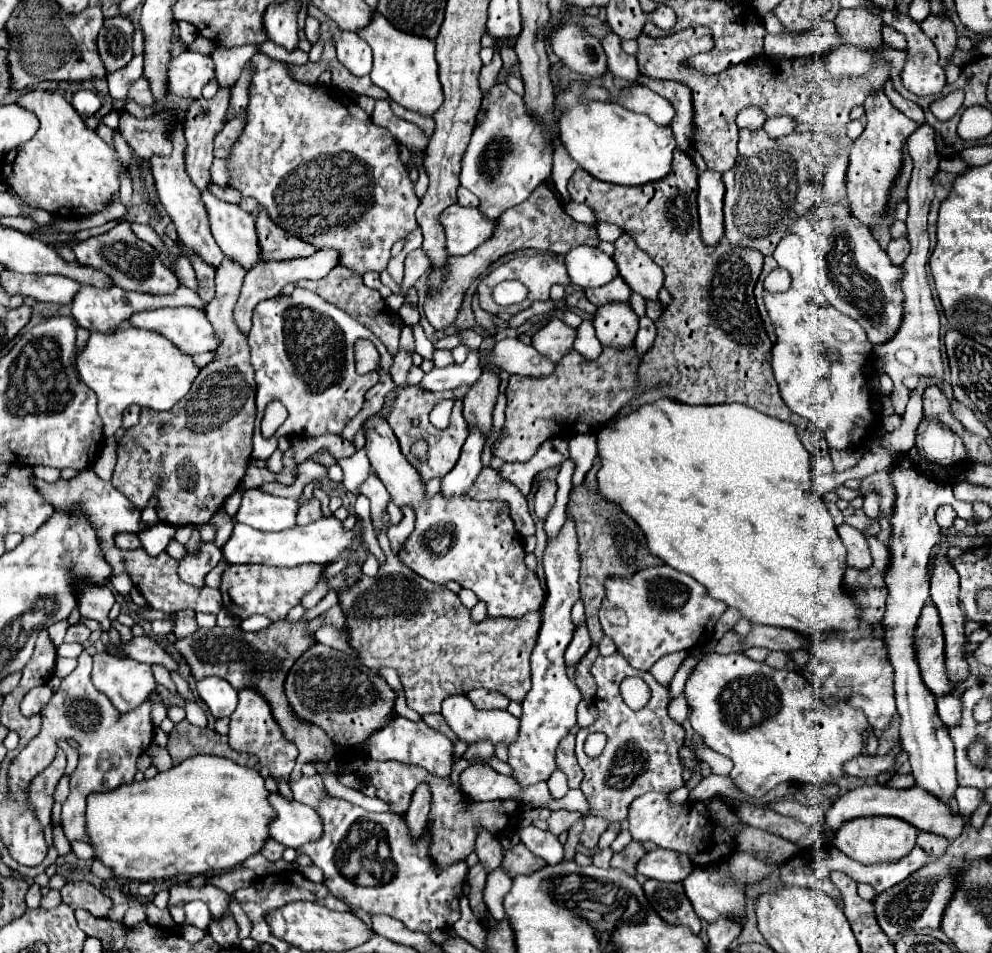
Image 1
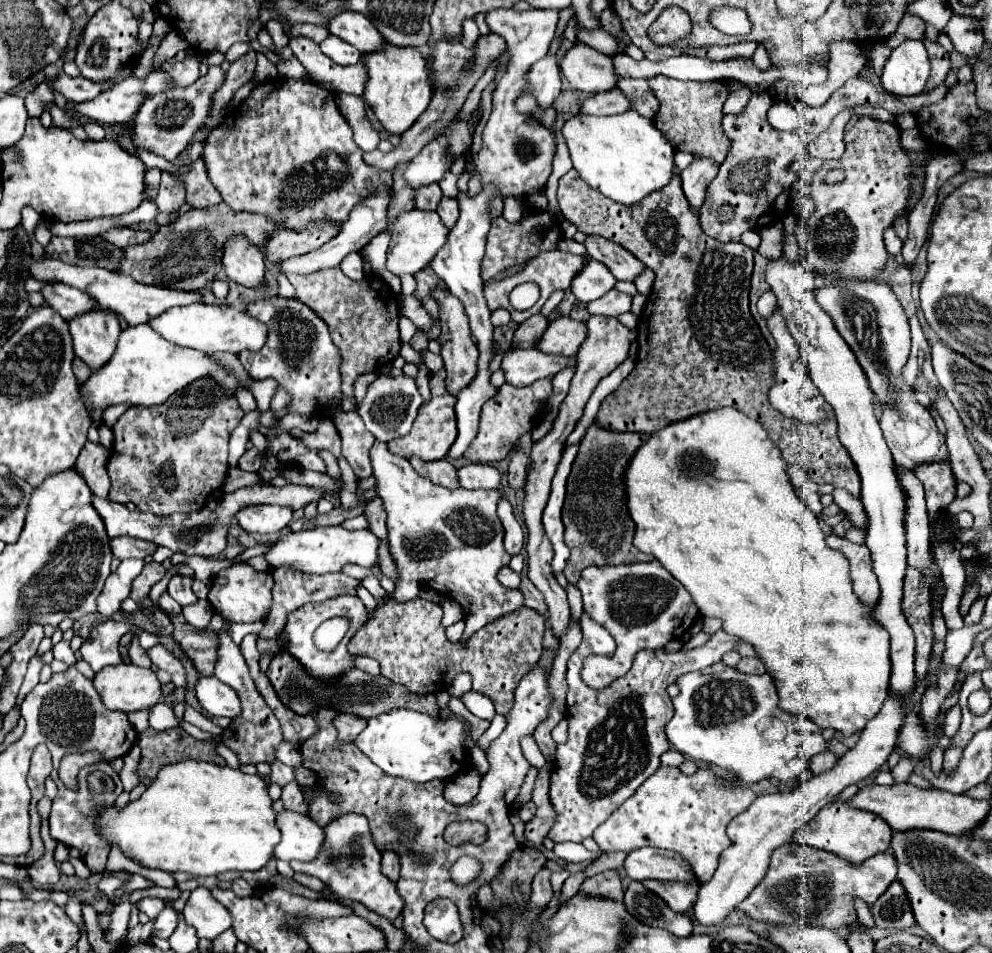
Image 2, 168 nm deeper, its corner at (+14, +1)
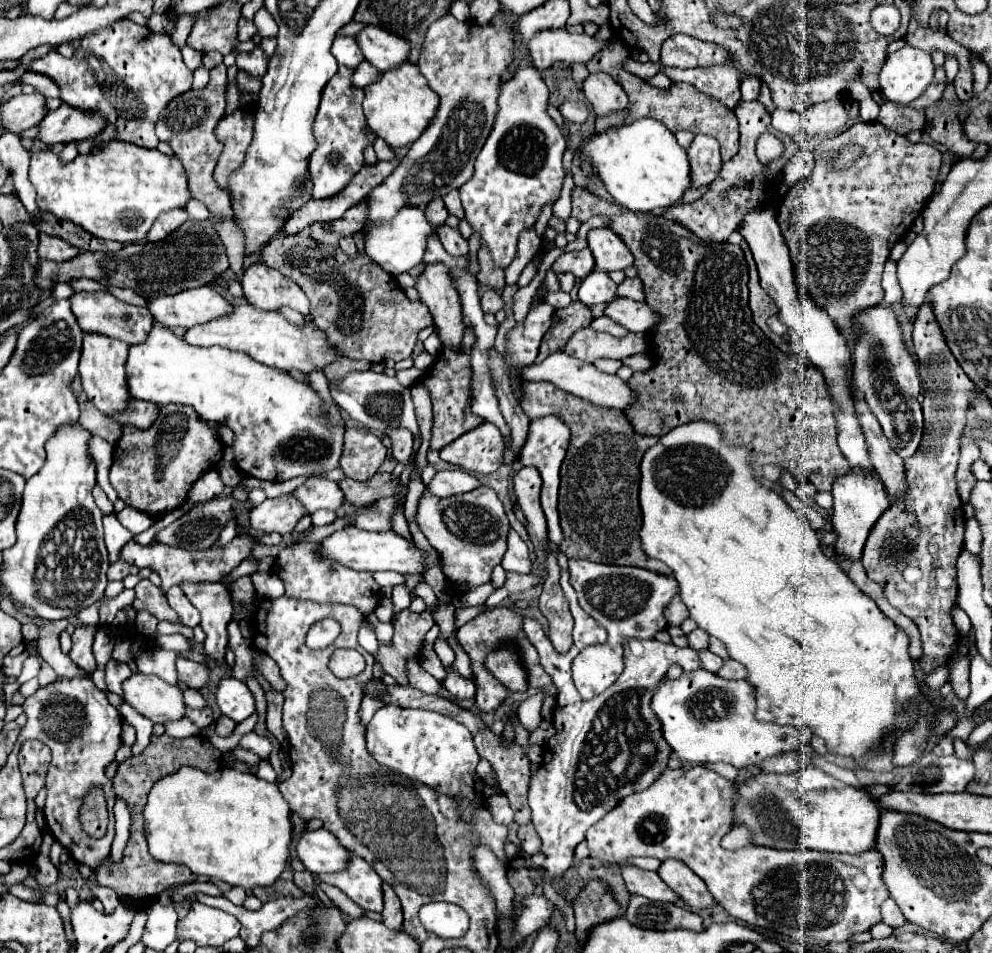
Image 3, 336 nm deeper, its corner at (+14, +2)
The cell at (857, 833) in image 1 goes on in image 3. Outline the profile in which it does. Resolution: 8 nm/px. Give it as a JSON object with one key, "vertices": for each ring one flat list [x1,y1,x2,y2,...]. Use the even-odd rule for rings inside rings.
{"vertices":[[809,765,791,775,777,773,759,773,743,785,737,785,737,801,735,801,735,823,749,823,753,831,757,831,757,845,773,847,773,849,815,849,815,851,835,851,835,853,851,853,859,855,871,851,875,847,877,829,879,829,881,811,877,803,851,785,835,781,831,775,821,769]]}

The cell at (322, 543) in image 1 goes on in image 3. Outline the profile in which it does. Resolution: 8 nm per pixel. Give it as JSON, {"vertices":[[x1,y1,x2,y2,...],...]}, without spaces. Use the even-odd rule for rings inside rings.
{"vertices":[[351,525,341,531,335,531,327,539,323,539,317,553,323,559,337,561,355,571,397,571,403,575,407,575,407,573,423,575,423,571,425,571,425,561,423,561,421,549,411,545,407,539,399,537,395,531,371,533,371,531,361,531]]}

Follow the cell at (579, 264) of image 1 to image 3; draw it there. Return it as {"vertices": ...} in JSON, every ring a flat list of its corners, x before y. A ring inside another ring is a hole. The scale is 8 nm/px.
{"vertices":[[593,271,583,279,579,287,579,301,585,305,609,303,615,297,615,291,617,291,617,285,607,273]]}

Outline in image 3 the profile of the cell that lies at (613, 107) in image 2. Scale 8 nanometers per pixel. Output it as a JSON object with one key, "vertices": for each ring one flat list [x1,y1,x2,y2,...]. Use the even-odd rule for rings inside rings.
{"vertices":[[567,101,559,107,559,113,573,123,585,123,589,117,589,107,581,101]]}

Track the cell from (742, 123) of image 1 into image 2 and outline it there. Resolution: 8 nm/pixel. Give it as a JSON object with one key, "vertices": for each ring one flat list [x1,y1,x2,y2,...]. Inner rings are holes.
{"vertices":[[747,86,739,88,737,92,733,92,733,94,727,98,723,112,725,112,725,114,741,114,743,108,747,106,747,100,749,100,749,98,751,98,751,90,749,90]]}

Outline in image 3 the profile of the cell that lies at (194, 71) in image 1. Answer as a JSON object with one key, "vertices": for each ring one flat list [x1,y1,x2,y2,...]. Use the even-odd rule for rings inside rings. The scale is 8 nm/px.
{"vertices":[[63,103,59,109,49,111,45,115,45,119,41,121,39,139,51,145,81,141,91,135,97,135,105,125,107,119,101,113,97,115,97,111,81,111]]}

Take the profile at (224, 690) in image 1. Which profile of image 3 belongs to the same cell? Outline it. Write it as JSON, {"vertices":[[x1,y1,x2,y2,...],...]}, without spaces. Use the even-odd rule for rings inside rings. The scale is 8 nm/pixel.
{"vertices":[[225,677,219,681,215,691,215,701,223,715,231,717,235,723,241,723,255,711,255,701,251,691,243,681]]}

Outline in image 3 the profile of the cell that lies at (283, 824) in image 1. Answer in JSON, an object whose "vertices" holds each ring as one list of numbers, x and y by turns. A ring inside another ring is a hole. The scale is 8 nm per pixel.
{"vertices":[[327,829,303,831,301,839,295,845,297,857,311,873,329,873,329,871,343,871,349,855,345,847,329,833]]}

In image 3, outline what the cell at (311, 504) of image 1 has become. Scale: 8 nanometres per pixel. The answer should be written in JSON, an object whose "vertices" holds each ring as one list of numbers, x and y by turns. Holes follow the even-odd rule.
{"vertices":[[377,473,365,483,345,477,338,484,344,493,345,501,355,507,361,507,361,505,379,501,381,497,399,493,399,481,393,481,389,473]]}

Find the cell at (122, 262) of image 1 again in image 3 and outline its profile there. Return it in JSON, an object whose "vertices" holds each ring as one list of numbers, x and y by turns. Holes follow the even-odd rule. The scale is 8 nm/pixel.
{"vertices":[[41,233,37,253,39,253,39,259,43,259,43,261,69,261,69,259,81,255,83,251,79,247,67,243,61,237]]}

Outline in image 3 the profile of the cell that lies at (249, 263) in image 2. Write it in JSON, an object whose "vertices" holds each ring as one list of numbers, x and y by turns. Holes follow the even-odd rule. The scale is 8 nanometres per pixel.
{"vertices":[[251,263,245,269,241,287,247,301,259,309,275,311,281,305,287,305,303,315,309,315,309,299,297,283,281,275,277,269,265,267,265,263]]}

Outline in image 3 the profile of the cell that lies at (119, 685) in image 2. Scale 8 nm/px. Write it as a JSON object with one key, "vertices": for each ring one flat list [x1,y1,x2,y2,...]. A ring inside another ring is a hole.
{"vertices":[[133,673,123,681,123,699,153,723,165,723,185,715,185,703,179,687,169,685,157,675]]}

